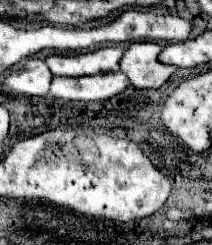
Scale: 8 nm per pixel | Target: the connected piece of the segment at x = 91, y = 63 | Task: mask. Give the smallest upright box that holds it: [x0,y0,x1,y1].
[45,47,123,77]

